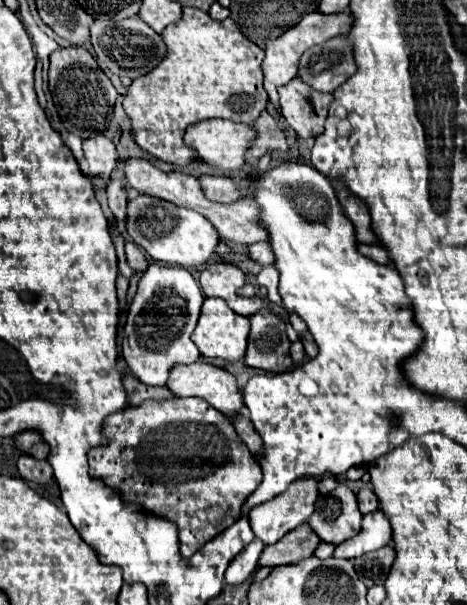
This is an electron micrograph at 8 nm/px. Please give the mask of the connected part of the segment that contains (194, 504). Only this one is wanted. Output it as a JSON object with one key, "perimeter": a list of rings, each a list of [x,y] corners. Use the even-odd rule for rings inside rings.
{"perimeter":[[[170,398],[170,400],[144,400],[140,406],[126,406],[104,420],[102,430],[106,444],[88,452],[90,476],[102,480],[106,486],[120,494],[124,504],[136,504],[142,512],[166,518],[178,526],[180,554],[190,558],[208,540],[224,532],[240,518],[244,500],[262,482],[260,466],[252,460],[244,442],[236,436],[230,420],[200,398]],[[198,456],[204,464],[176,464],[174,460],[188,460]]]}

